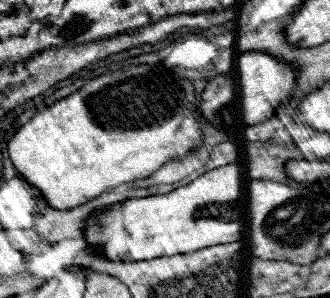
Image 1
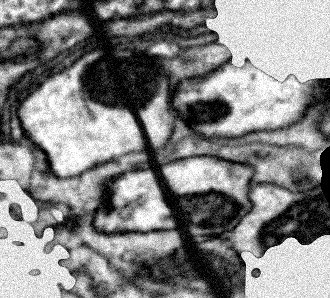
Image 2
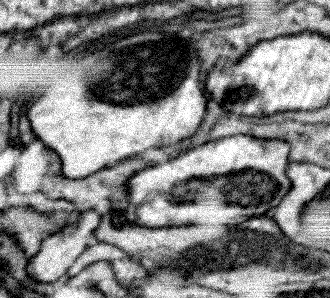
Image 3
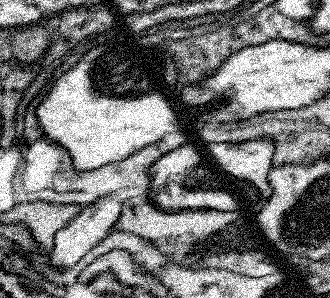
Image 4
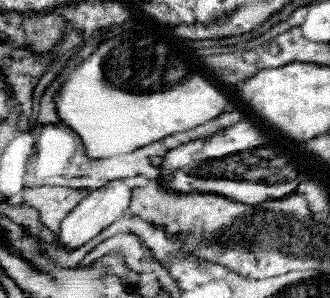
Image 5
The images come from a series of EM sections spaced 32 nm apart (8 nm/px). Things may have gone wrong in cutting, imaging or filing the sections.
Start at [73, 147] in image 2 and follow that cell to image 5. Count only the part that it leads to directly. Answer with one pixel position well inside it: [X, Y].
[168, 76]

